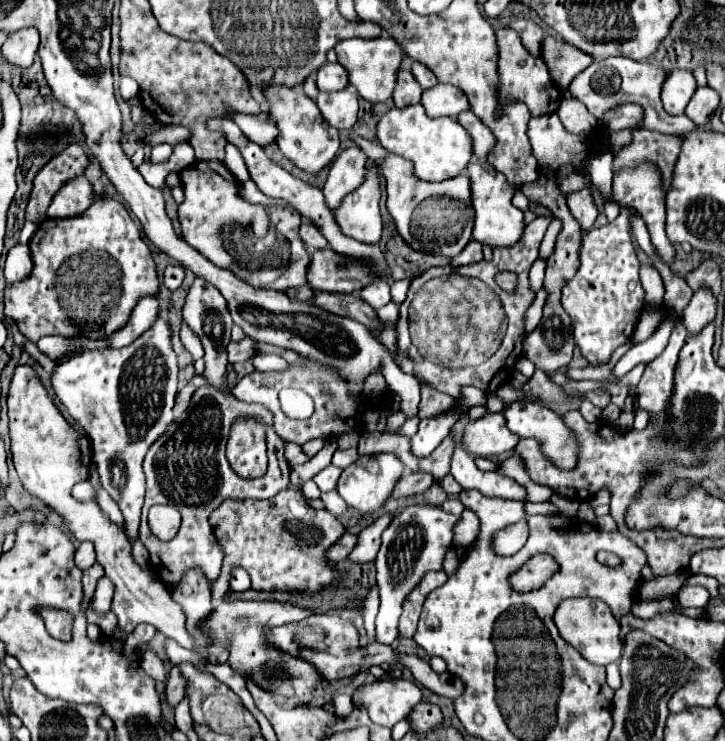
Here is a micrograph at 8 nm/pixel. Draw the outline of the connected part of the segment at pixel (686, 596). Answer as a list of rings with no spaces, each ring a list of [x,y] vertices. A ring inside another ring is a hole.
[[[681,586],[679,588],[679,592],[677,592],[677,598],[679,598],[679,604],[681,606],[697,606],[697,608],[701,608],[701,606],[707,606],[707,602],[709,602],[709,592],[707,592],[707,588],[703,588],[703,586]]]

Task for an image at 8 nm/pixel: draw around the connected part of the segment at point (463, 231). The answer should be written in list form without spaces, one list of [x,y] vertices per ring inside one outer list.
[[[365,142],[365,146],[361,144],[361,148],[369,158],[375,158],[381,164],[387,182],[387,210],[391,212],[403,240],[413,250],[441,256],[457,256],[471,240],[471,228],[473,228],[469,176],[463,172],[457,178],[445,182],[417,180],[411,162],[407,162],[405,158],[391,154],[387,150],[383,152],[381,146],[371,142]]]

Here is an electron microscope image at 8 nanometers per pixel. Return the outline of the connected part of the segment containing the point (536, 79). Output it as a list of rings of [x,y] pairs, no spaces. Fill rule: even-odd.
[[[501,28],[497,30],[497,46],[499,46],[499,76],[501,76],[501,98],[503,100],[521,100],[527,104],[531,116],[543,116],[543,114],[553,114],[559,104],[557,100],[561,100],[561,92],[559,88],[551,82],[551,76],[545,68],[545,62],[539,56],[529,54],[529,50],[521,44],[521,36],[511,30],[511,28]]]

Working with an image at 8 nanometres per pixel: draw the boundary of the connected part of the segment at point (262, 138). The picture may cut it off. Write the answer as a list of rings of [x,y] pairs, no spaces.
[[[233,114],[231,118],[249,140],[257,142],[259,146],[269,146],[275,142],[279,130],[269,120],[269,114],[257,114],[257,116],[245,116],[245,114]]]

